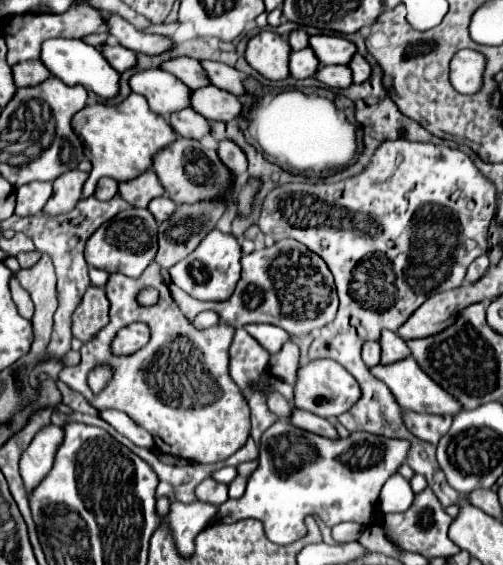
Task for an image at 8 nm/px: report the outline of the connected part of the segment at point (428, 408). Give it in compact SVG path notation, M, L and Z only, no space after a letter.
M412 356L398 360L394 364L376 364L374 368L370 368L370 372L372 372L372 376L376 376L378 380L382 380L388 386L388 390L394 394L394 400L404 410L414 410L414 412L422 412L422 414L450 414L450 416L460 412L460 404L448 392L444 392L438 384L434 384L434 380L430 380L430 376L426 376L418 368L418 364Z

